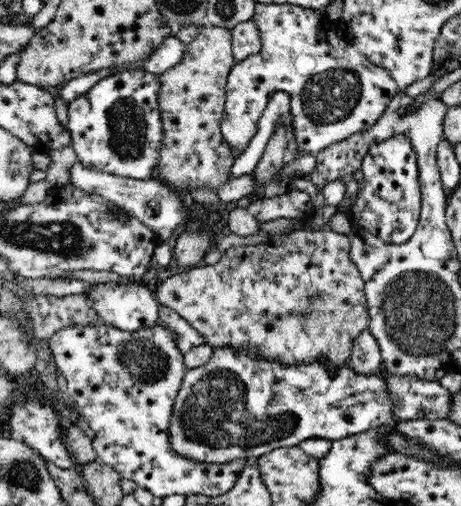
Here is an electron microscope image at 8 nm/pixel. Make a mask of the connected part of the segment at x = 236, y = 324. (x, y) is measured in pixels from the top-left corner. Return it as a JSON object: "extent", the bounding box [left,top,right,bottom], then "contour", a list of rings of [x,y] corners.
{"extent":[153,229,370,372],"contour":[[[298,229],[291,233],[271,235],[264,243],[229,248],[222,254],[218,264],[200,264],[190,269],[189,272],[169,276],[165,282],[160,282],[157,285],[157,290],[153,291],[154,298],[157,300],[157,303],[170,308],[173,312],[177,312],[177,315],[185,319],[197,333],[201,333],[204,338],[204,344],[208,344],[212,348],[225,348],[225,346],[244,348],[259,358],[272,360],[279,364],[311,364],[313,360],[324,360],[324,363],[330,370],[337,372],[347,360],[350,360],[353,340],[368,328],[370,320],[365,295],[365,282],[358,267],[350,257],[351,242],[351,235],[337,233],[331,229],[318,231]]]}

